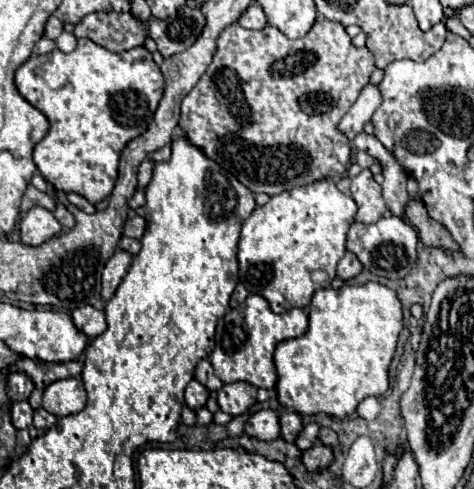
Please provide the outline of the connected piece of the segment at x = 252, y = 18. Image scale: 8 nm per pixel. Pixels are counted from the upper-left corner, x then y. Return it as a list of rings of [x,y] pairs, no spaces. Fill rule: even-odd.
[[[252,3],[252,5],[242,13],[242,17],[238,19],[238,23],[240,23],[244,29],[256,29],[256,31],[260,31],[260,29],[264,29],[264,27],[268,25],[268,19],[266,19],[262,7],[260,7],[258,3]]]

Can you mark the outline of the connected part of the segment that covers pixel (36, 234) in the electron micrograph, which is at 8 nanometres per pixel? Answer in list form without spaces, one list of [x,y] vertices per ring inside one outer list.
[[[36,205],[20,219],[20,241],[24,245],[42,245],[62,233],[62,225],[52,211]]]

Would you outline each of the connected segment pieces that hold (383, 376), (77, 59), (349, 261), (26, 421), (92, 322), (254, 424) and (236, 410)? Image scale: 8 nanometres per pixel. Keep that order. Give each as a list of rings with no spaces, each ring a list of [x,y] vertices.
[[[368,281],[364,285],[344,285],[342,289],[318,289],[308,307],[308,331],[302,337],[282,341],[274,351],[274,365],[278,371],[278,401],[296,413],[316,415],[328,413],[332,417],[348,417],[366,397],[382,397],[390,387],[388,367],[394,357],[398,335],[404,329],[402,305],[394,289]]]
[[[78,39],[78,47],[68,55],[60,49],[54,49],[46,55],[32,55],[16,71],[16,89],[50,121],[48,135],[34,147],[34,163],[42,177],[54,189],[84,195],[90,203],[96,205],[114,189],[120,153],[126,143],[140,137],[154,119],[154,111],[164,93],[164,77],[146,47],[112,53],[90,39]]]
[[[346,251],[346,255],[340,259],[338,263],[338,277],[348,281],[352,277],[356,277],[362,271],[362,263],[356,259],[356,255],[352,255],[352,251]]]
[[[20,401],[20,403],[12,403],[12,425],[16,429],[26,429],[32,423],[32,407],[28,405],[28,401]]]
[[[84,305],[84,307],[74,309],[74,311],[72,311],[72,321],[74,321],[74,325],[76,325],[84,335],[88,335],[90,339],[94,339],[94,337],[98,337],[100,333],[106,331],[104,311],[94,309],[92,305]]]
[[[262,409],[254,415],[250,415],[250,419],[246,421],[244,431],[250,437],[256,437],[260,441],[272,441],[280,437],[280,423],[278,423],[278,415],[272,409]]]
[[[244,381],[228,383],[218,391],[218,405],[224,413],[236,417],[250,411],[250,407],[256,403],[256,387]]]

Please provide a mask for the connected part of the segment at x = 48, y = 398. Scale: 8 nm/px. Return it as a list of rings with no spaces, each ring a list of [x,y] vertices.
[[[80,377],[60,379],[44,389],[42,407],[56,417],[80,413],[84,405],[86,405],[86,391]]]

